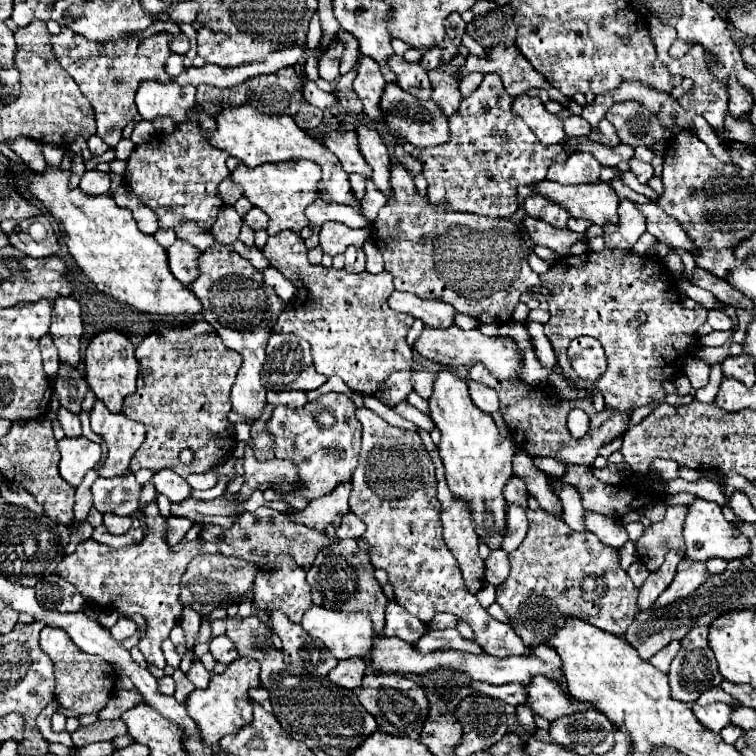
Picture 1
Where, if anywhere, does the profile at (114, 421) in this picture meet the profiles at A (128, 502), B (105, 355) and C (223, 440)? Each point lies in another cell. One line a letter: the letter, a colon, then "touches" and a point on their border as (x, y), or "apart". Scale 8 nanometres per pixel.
A: touches (115, 476)
B: touches (107, 407)
C: touches (144, 439)

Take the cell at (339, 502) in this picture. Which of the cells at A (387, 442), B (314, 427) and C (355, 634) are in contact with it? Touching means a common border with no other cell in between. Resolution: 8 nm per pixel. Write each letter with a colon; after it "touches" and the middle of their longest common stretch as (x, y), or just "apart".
A: touches (349, 496)
B: touches (330, 491)
C: apart

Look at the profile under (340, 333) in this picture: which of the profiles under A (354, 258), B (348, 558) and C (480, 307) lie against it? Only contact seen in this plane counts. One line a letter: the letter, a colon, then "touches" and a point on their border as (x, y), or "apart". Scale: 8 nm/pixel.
A: touches (353, 272)
B: apart
C: touches (392, 277)

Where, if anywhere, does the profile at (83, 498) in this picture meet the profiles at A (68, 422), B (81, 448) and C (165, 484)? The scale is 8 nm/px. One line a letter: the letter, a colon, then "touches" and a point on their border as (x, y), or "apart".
A: apart
B: touches (83, 476)
C: apart

